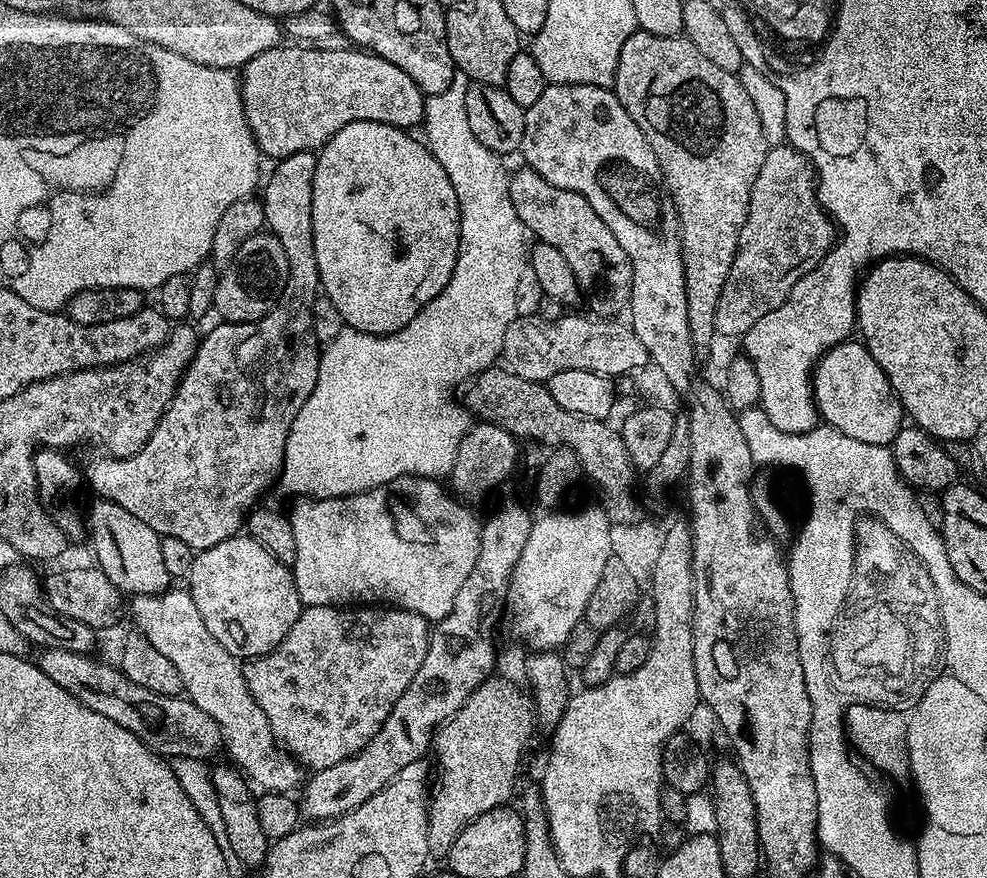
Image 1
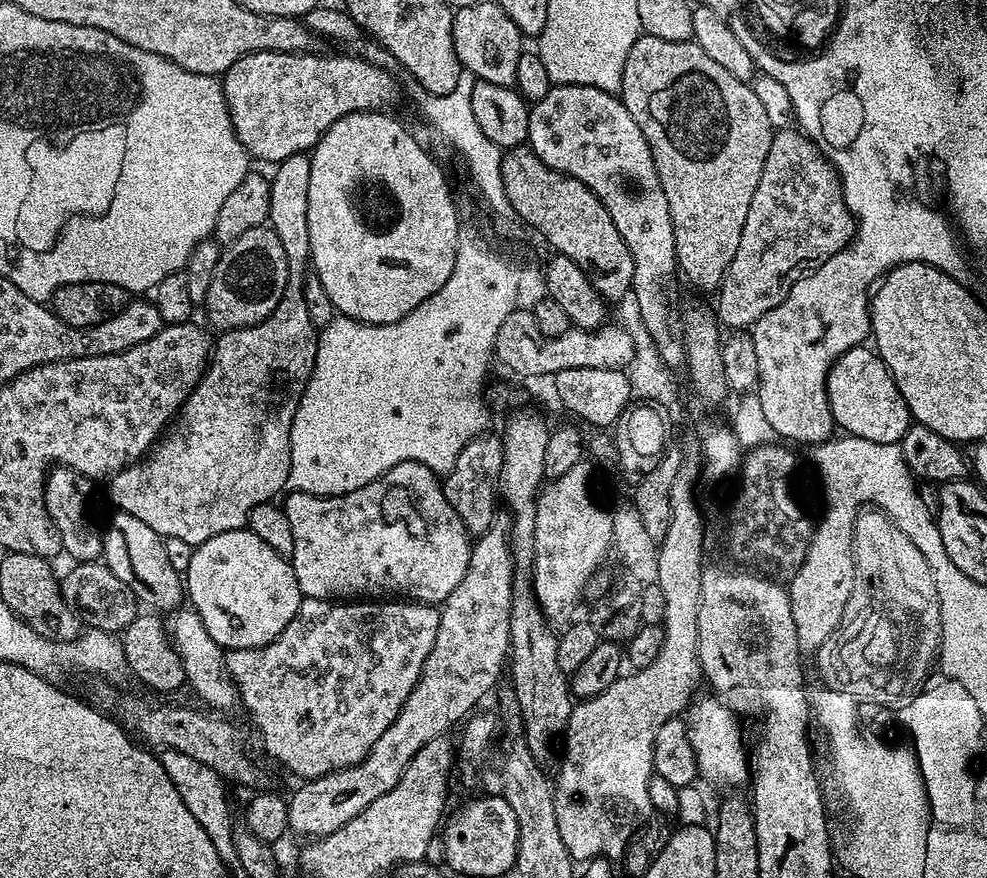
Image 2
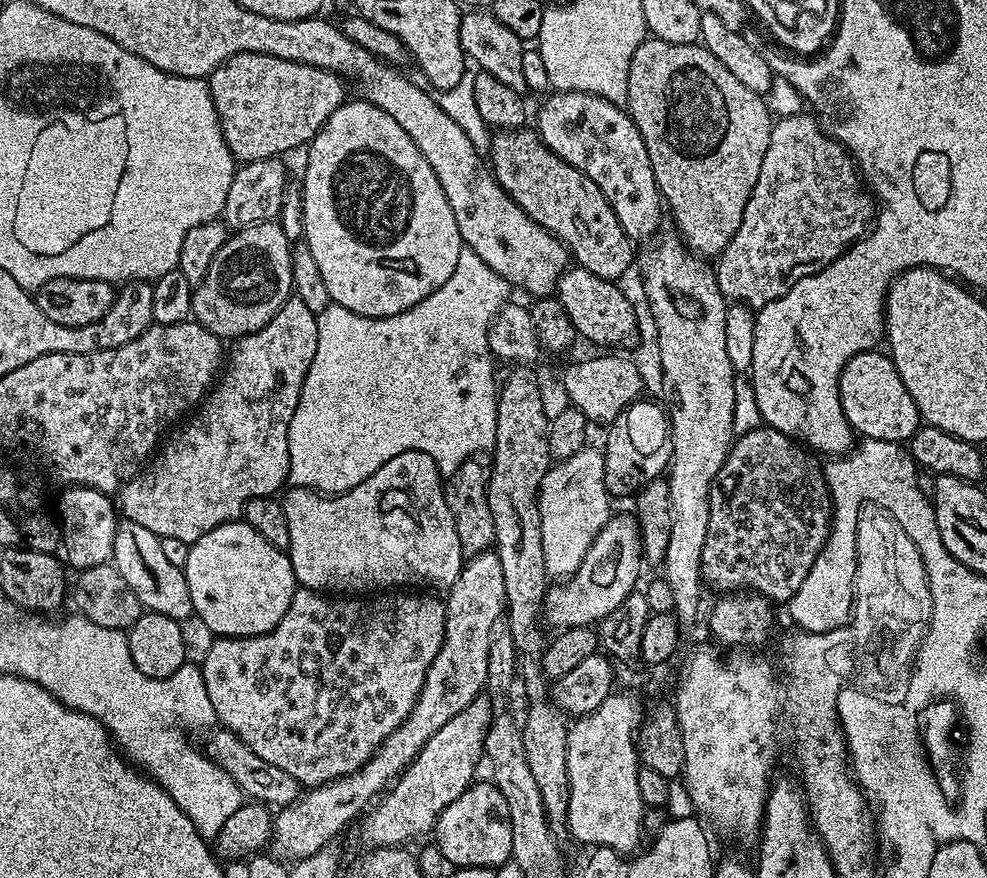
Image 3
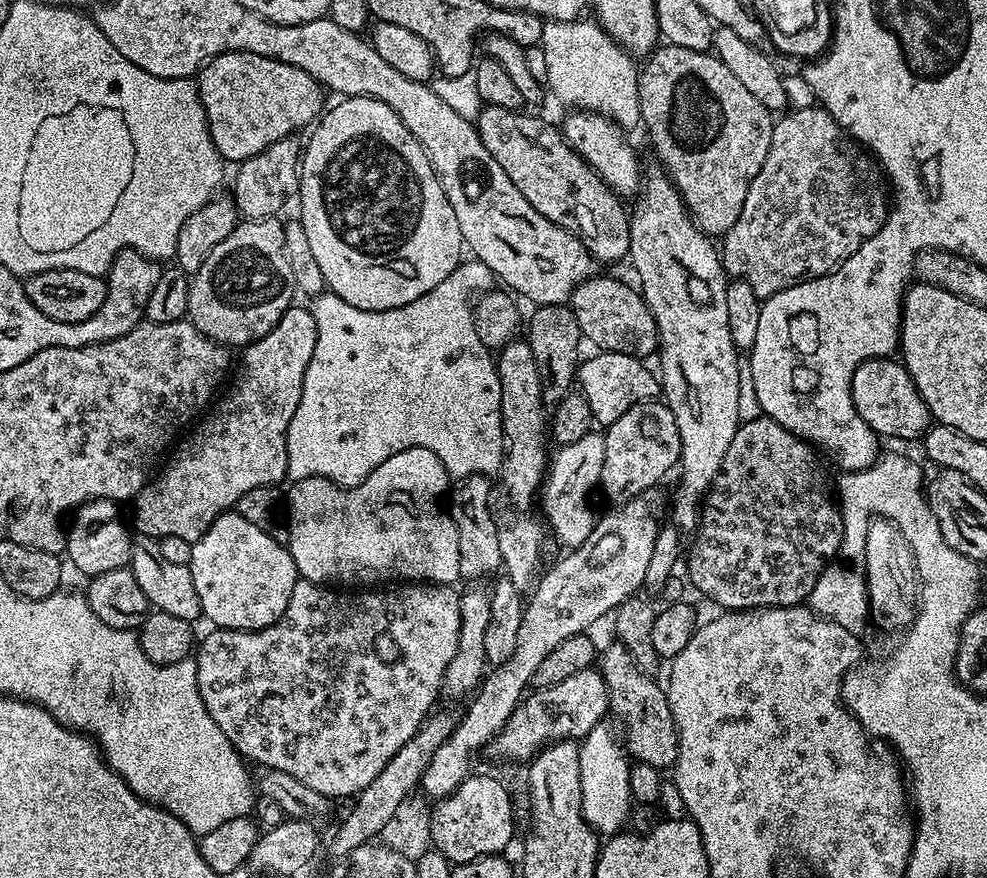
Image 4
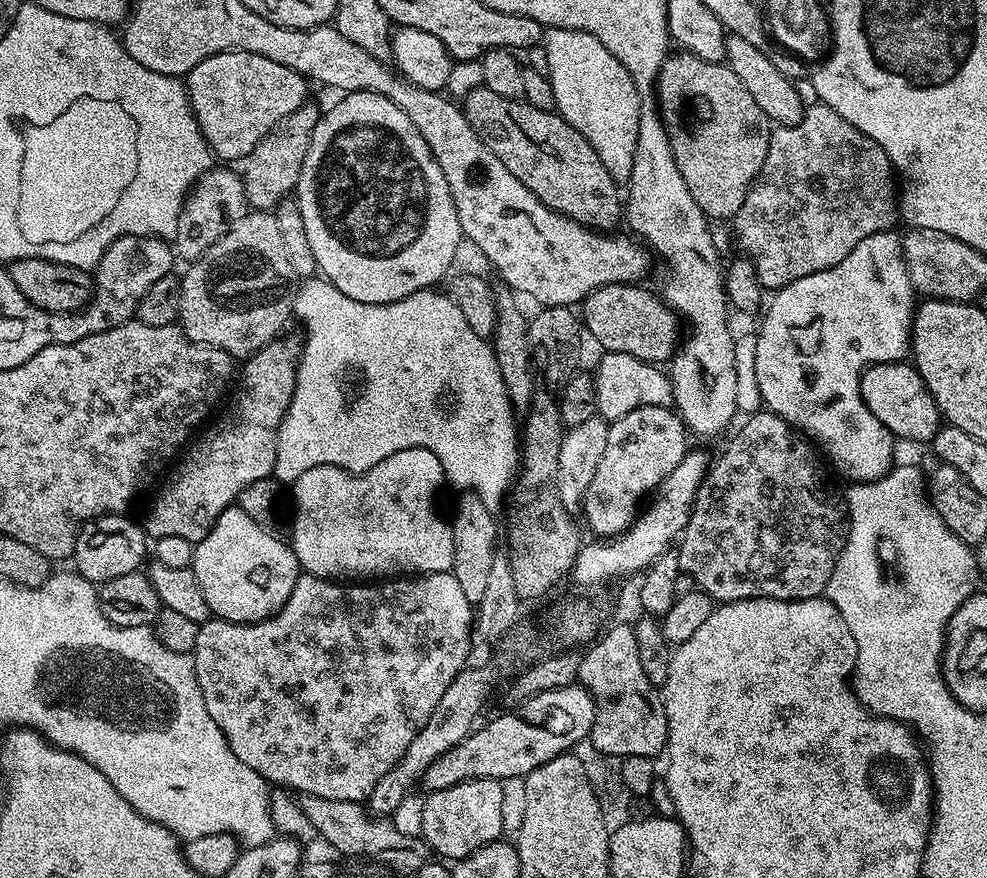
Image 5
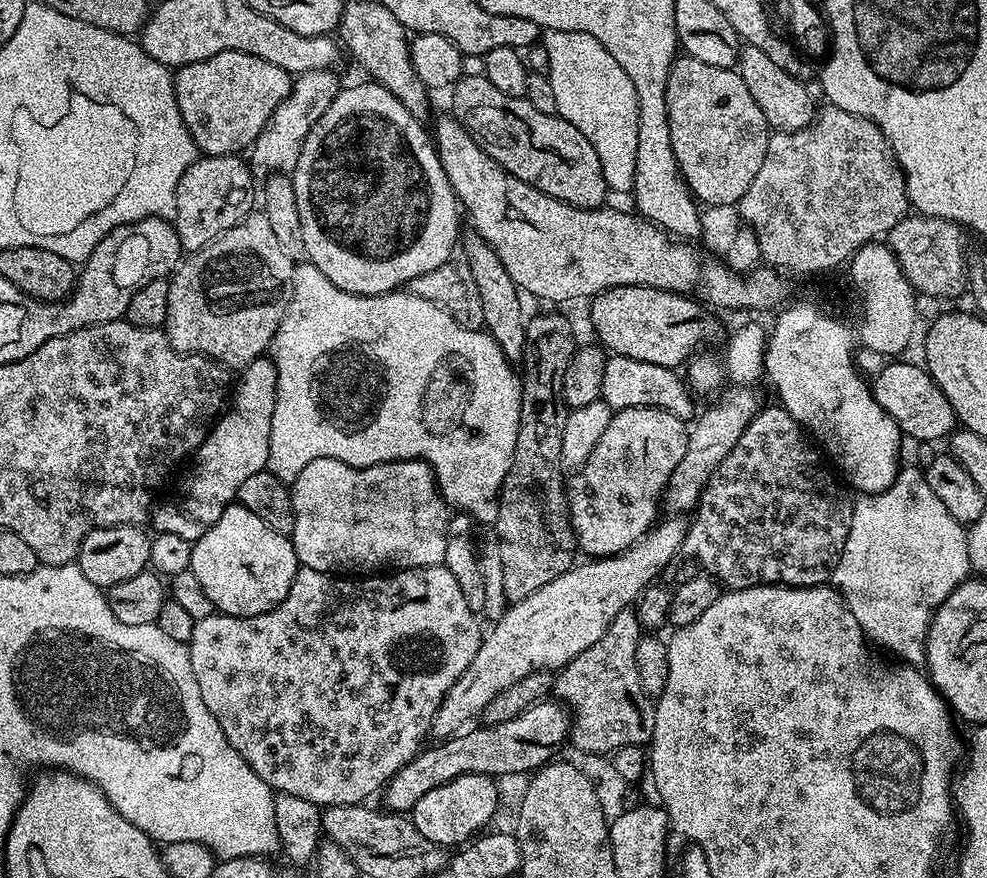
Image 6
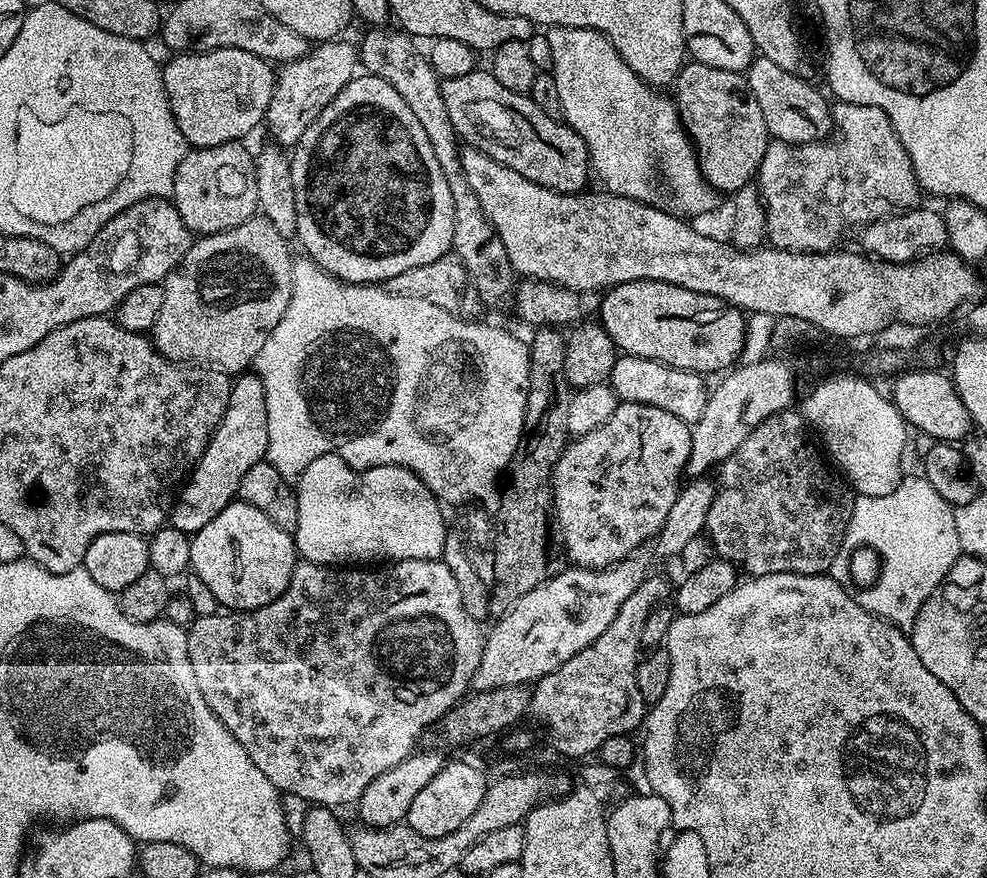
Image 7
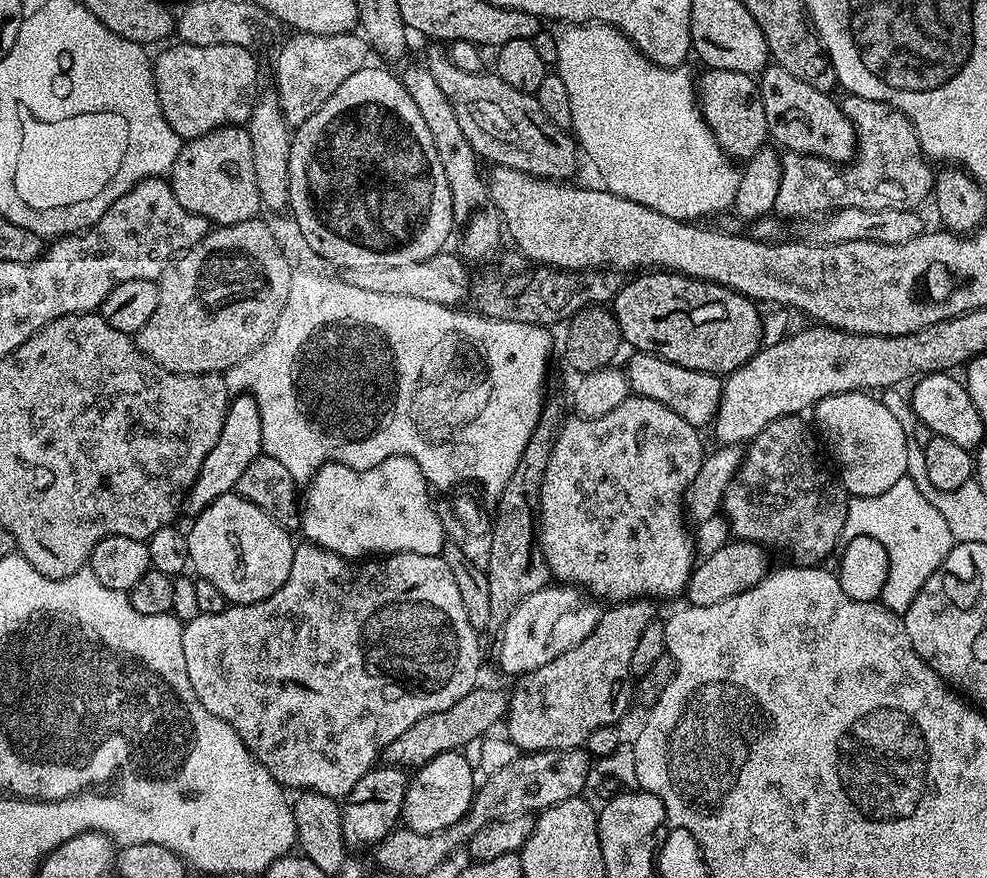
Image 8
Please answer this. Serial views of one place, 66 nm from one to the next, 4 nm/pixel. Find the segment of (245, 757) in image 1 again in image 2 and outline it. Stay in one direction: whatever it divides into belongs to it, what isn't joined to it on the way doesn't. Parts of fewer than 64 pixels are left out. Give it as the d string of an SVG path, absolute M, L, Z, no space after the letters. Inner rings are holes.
M181 607L167 621L166 631L173 646L176 647L177 654L182 658L182 666L184 667L187 683L190 688L192 684L193 690L209 704L207 707L220 714L228 714L232 707L237 707L238 693L236 691L236 683L233 682L232 675L228 673L225 649L217 646L214 638L210 638L210 634L206 630L206 626L199 614L191 607Z

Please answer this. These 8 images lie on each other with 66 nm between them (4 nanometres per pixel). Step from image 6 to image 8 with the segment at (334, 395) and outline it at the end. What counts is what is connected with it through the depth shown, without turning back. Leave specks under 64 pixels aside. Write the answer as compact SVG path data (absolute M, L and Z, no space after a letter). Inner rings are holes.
M312 272L293 275L290 282L290 294L274 330L242 362L223 373L226 386L233 393L247 394L258 402L258 414L262 420L262 452L270 458L278 458L294 478L298 486L307 485L314 473L324 464L345 464L354 470L370 470L386 458L405 456L410 458L422 470L429 485L436 484L480 484L480 488L491 498L499 498L514 474L514 464L522 458L526 442L540 420L544 409L544 379L548 376L548 359L552 356L552 336L547 327L538 324L523 324L509 320L493 320L491 316L482 316L475 311L460 312L459 307L447 308L434 302L422 302L422 298L398 298L391 294L373 294L371 290L361 290L359 286L350 286L342 278L336 280L328 276L315 276Z

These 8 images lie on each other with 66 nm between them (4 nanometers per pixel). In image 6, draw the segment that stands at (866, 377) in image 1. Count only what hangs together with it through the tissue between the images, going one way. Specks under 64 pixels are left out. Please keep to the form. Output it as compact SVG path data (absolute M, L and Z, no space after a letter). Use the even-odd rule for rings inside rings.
M900 362L885 363L888 365L877 374L876 381L871 381L872 395L876 397L878 406L882 406L882 410L886 410L886 414L890 414L890 418L894 418L894 422L900 427L901 433L907 439L909 436L912 442L940 442L940 439L943 441L945 438L951 437L958 424L956 415L946 398L946 394L942 394L940 387L933 382L932 375L928 373L927 367L921 366L919 363L917 363L918 365L896 363Z

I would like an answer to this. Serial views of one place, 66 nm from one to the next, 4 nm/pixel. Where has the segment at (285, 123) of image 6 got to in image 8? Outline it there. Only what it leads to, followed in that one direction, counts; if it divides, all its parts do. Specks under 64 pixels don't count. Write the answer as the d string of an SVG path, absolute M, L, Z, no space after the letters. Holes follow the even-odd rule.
M301 32L292 34L292 37L288 41L286 40L279 45L279 48L281 47L280 53L276 56L276 85L274 85L274 91L280 97L280 109L285 122L289 126L298 126L302 122L306 122L306 118L310 118L310 114L319 110L322 102L326 102L326 98L330 98L330 94L334 94L334 90L338 90L338 86L342 86L342 82L346 82L346 78L350 78L350 74L354 74L359 68L365 67L369 63L370 49L363 35L353 34L352 32L330 34L329 36Z

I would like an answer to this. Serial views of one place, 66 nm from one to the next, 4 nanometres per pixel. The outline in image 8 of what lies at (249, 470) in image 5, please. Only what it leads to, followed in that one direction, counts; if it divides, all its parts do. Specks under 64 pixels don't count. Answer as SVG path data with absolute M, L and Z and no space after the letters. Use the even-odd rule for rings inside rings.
M247 394L233 395L228 405L226 422L222 426L222 434L218 434L218 442L214 442L214 450L210 450L210 454L206 454L206 462L202 462L202 470L196 481L192 483L192 489L189 490L186 497L187 511L199 514L202 510L206 510L206 506L210 506L210 502L222 498L222 494L233 491L238 478L242 478L246 466L250 466L250 462L254 462L254 458L258 458L260 455L262 455L262 420L258 414L258 402L254 402L254 398Z

